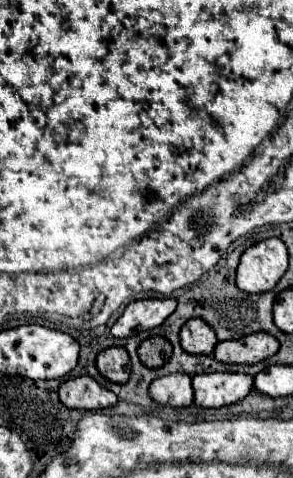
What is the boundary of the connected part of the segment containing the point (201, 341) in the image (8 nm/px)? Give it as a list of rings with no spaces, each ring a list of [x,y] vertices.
[[[191,319],[181,327],[181,347],[191,355],[211,355],[217,345],[215,331],[203,319]]]

